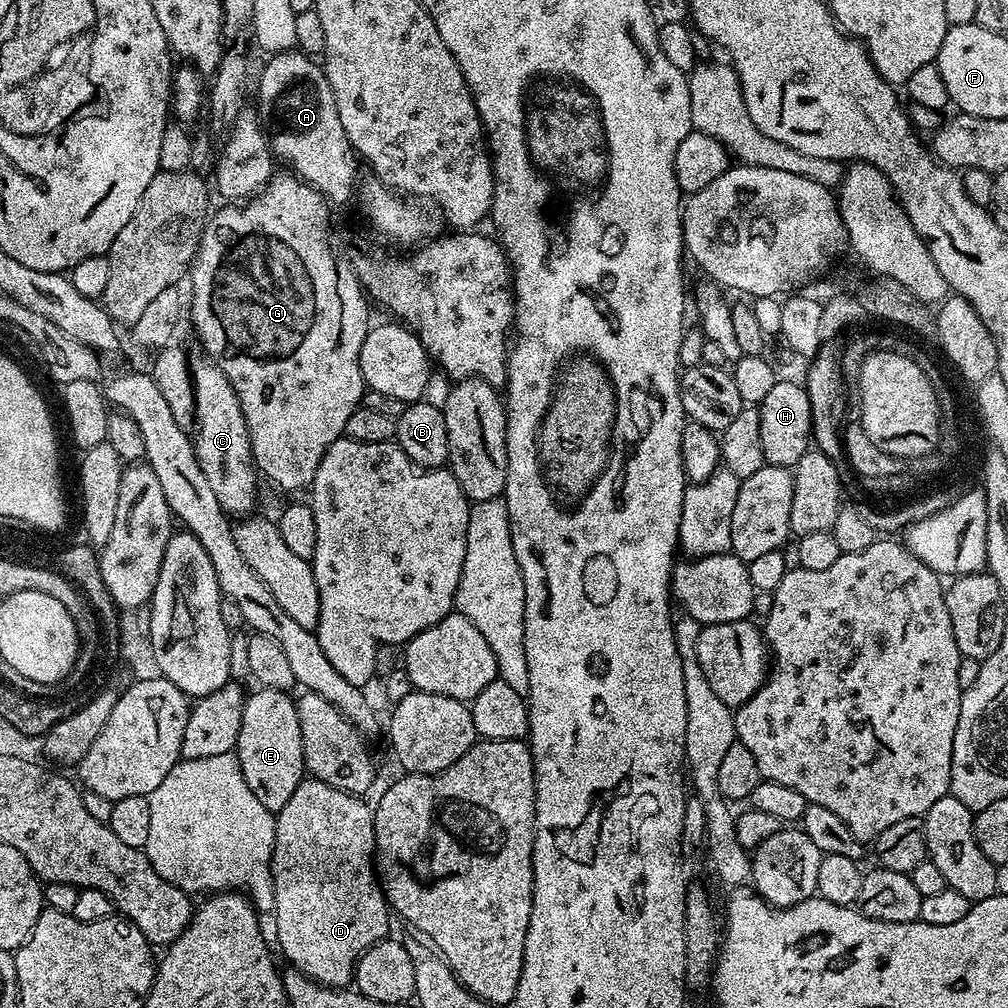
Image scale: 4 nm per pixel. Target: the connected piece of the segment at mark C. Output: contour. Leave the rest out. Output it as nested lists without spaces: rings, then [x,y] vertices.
[[[207,358],[193,359],[190,364],[192,393],[196,410],[194,413],[194,443],[198,466],[210,481],[215,497],[229,517],[244,518],[253,511],[256,504],[256,480],[258,469],[252,459],[252,443],[238,402],[234,386],[222,374],[222,370]]]

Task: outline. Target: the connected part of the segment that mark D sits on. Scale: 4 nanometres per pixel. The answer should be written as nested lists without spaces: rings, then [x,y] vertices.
[[[306,778],[294,790],[294,798],[282,806],[282,810],[275,813],[276,833],[274,834],[274,850],[272,851],[272,886],[274,888],[274,906],[271,915],[276,916],[276,940],[280,943],[280,952],[288,959],[287,963],[296,968],[302,974],[309,976],[312,981],[325,988],[343,988],[351,985],[356,970],[356,960],[370,946],[374,946],[380,940],[389,935],[388,916],[390,909],[388,901],[384,898],[384,891],[380,888],[378,873],[374,867],[376,854],[376,835],[374,834],[373,809],[367,804],[367,799],[352,796],[348,792],[338,790],[321,780]]]

